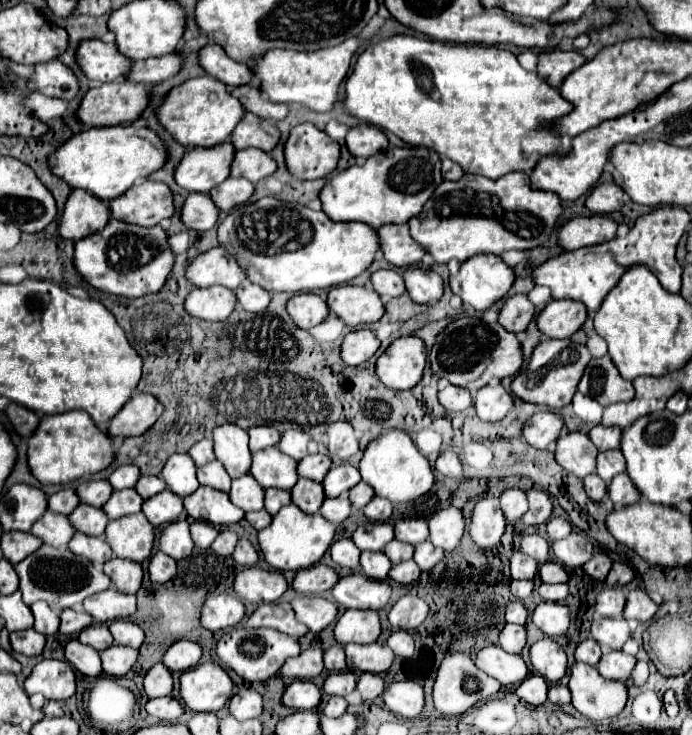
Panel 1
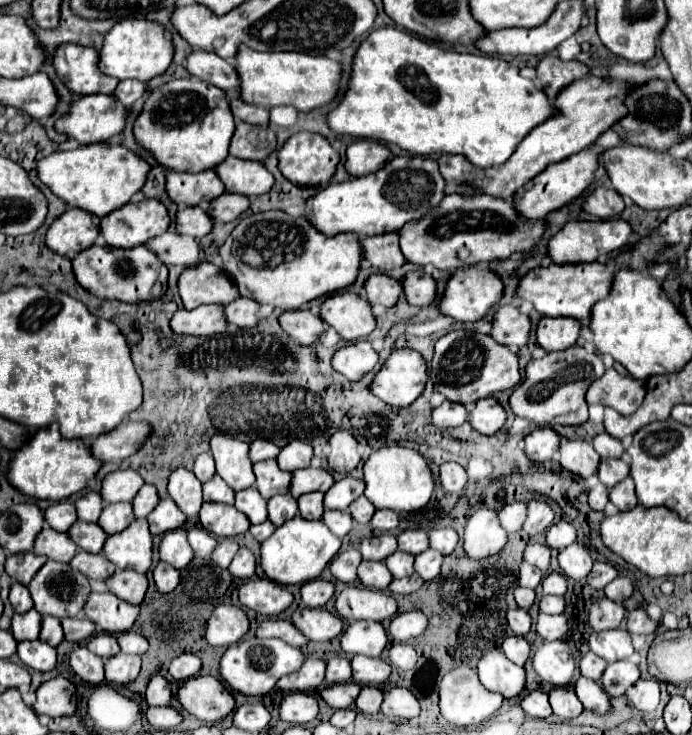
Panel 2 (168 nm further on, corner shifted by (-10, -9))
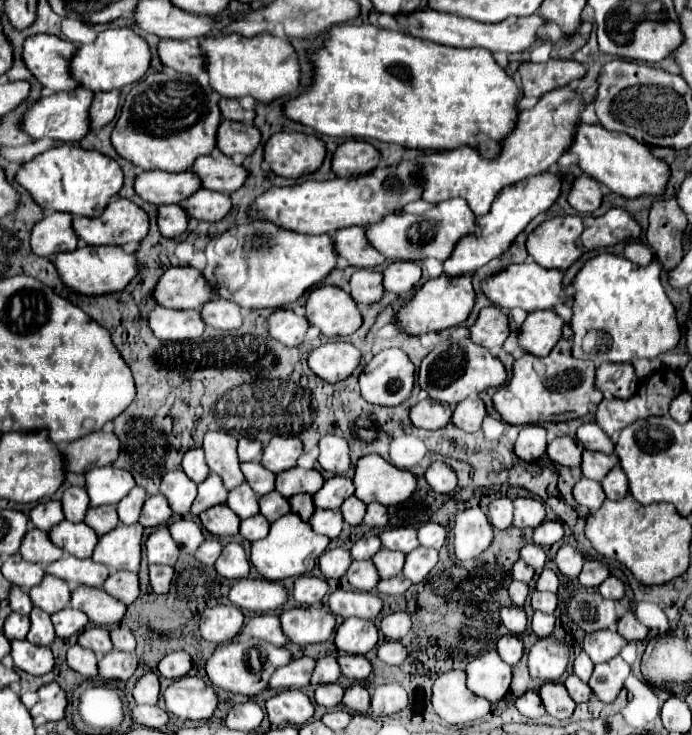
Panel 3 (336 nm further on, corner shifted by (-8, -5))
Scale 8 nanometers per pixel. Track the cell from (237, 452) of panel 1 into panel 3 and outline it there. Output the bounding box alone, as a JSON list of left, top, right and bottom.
[204,432,244,490]

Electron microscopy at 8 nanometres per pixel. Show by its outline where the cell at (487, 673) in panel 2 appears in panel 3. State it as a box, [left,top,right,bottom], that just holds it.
[466,650,512,702]

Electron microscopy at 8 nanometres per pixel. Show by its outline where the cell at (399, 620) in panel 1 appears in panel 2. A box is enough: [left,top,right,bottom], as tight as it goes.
[390,612,428,642]

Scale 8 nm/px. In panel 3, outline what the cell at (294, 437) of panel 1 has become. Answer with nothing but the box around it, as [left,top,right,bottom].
[262,436,304,474]

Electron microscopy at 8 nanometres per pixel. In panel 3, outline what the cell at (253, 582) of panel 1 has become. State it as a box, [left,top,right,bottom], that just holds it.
[230,578,288,612]

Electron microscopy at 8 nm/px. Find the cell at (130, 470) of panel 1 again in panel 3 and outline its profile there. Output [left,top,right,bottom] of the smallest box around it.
[86,466,136,506]

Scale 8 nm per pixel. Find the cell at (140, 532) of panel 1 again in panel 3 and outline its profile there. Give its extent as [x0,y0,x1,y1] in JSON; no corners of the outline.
[92,524,142,572]

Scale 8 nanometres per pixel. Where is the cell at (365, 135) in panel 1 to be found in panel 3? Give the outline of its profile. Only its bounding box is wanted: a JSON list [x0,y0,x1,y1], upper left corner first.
[332,140,380,178]

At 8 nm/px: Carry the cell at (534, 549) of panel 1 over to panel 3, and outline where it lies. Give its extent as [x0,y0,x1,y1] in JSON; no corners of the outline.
[520,544,546,570]

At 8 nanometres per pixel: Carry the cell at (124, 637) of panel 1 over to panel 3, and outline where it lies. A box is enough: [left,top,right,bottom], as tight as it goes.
[110,628,136,652]

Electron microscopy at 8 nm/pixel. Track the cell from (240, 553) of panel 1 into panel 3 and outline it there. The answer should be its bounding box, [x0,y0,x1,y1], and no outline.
[216,542,250,580]

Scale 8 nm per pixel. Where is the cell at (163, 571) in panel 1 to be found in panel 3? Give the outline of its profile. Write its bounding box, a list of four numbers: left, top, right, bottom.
[150,566,174,594]

